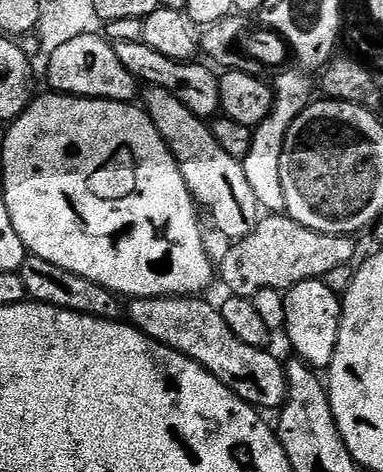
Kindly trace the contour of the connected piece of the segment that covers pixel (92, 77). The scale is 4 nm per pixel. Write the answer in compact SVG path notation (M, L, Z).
M99 34L77 36L66 41L46 59L45 64L52 91L81 98L107 98L110 102L131 102L134 99L136 75L128 72L125 64L117 60L114 45Z

